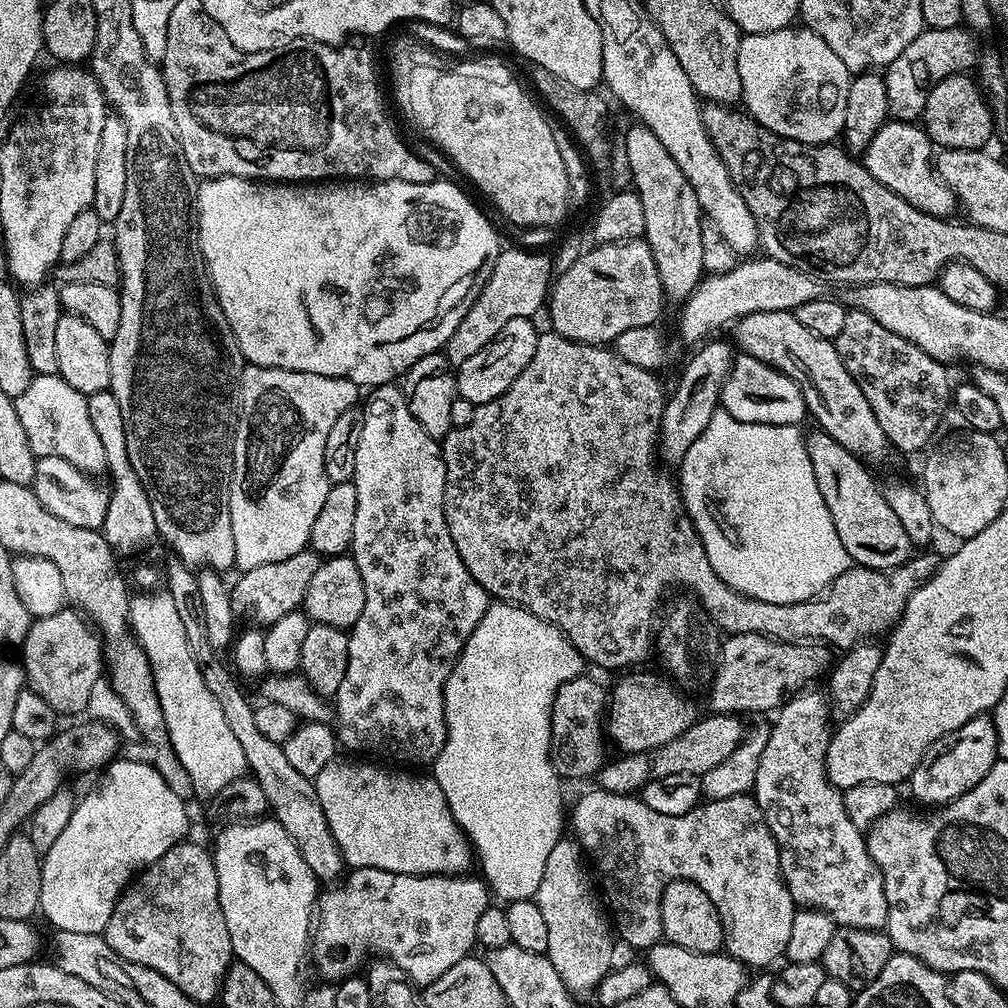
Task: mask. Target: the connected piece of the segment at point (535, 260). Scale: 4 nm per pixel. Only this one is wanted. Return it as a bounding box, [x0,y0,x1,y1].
[446,248,554,366]

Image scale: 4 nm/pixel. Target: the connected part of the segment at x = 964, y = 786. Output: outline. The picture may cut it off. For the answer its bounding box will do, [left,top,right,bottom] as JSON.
[910,714,997,806]

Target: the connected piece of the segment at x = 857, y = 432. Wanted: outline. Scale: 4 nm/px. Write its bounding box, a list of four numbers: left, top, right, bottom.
[734,310,890,462]

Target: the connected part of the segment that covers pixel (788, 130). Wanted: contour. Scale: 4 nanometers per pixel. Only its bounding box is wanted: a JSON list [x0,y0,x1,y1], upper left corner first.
[738,26,852,144]

